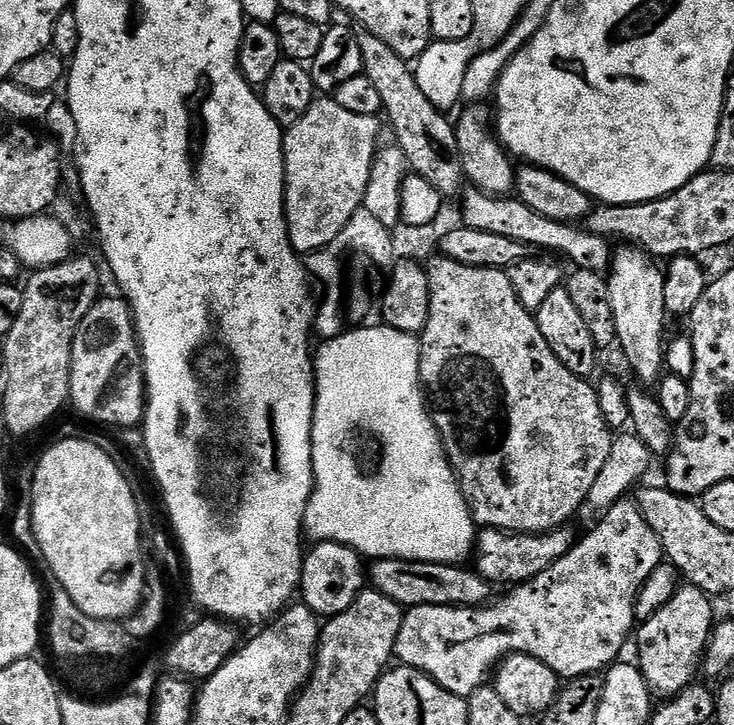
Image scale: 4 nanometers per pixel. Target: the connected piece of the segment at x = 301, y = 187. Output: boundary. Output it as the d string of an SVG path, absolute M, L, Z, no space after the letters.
M317 98L313 100L310 110L306 110L306 114L302 114L300 121L291 125L284 132L284 221L288 223L288 241L297 254L309 254L320 249L327 249L338 238L339 232L350 222L350 218L354 217L355 212L362 207L367 183L370 182L372 164L377 156L378 144L376 144L376 139L380 136L380 122L374 116L350 114L350 110L342 110L342 106L338 106L335 99Z

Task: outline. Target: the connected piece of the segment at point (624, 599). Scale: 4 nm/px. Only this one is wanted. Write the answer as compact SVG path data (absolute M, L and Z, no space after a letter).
M621 498L611 505L608 511L601 515L600 521L596 524L596 529L589 536L581 535L573 544L570 551L562 558L558 558L558 562L554 562L554 566L550 566L546 570L542 570L542 574L538 574L532 580L527 580L525 584L515 585L511 589L509 596L493 599L487 606L478 608L451 608L450 606L426 606L420 604L417 608L410 608L405 611L404 621L402 622L402 630L398 630L398 638L396 639L395 659L399 661L403 667L416 668L419 672L425 672L434 682L438 682L448 692L453 692L456 696L468 698L478 689L485 687L484 680L493 675L494 669L499 665L501 660L507 656L533 656L538 658L538 662L542 662L546 666L550 666L550 670L554 670L556 675L561 678L575 678L577 676L590 676L593 674L603 673L612 667L621 659L620 651L624 648L624 643L629 643L630 637L633 635L634 629L637 627L638 619L636 617L636 599L650 574L657 566L662 563L662 549L660 540L654 534L654 530L650 530L650 526L646 522L646 518L640 512L640 505L635 499Z

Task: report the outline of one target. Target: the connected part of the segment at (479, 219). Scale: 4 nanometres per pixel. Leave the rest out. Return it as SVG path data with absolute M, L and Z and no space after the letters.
M469 187L467 191L463 193L465 196L464 204L462 203L464 227L490 234L502 234L502 238L510 238L525 246L533 244L536 248L549 248L552 252L561 252L576 268L607 273L614 248L605 237L590 234L583 227L573 226L568 222L546 218L530 210L530 206L523 204L519 198L488 196L473 187Z

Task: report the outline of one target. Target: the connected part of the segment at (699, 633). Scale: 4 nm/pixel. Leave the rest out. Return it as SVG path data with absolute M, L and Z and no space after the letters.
M691 586L677 588L664 606L639 625L634 636L634 644L636 640L636 648L640 651L638 667L653 697L669 700L697 679L696 671L699 668L701 671L713 631L712 601L708 593Z

